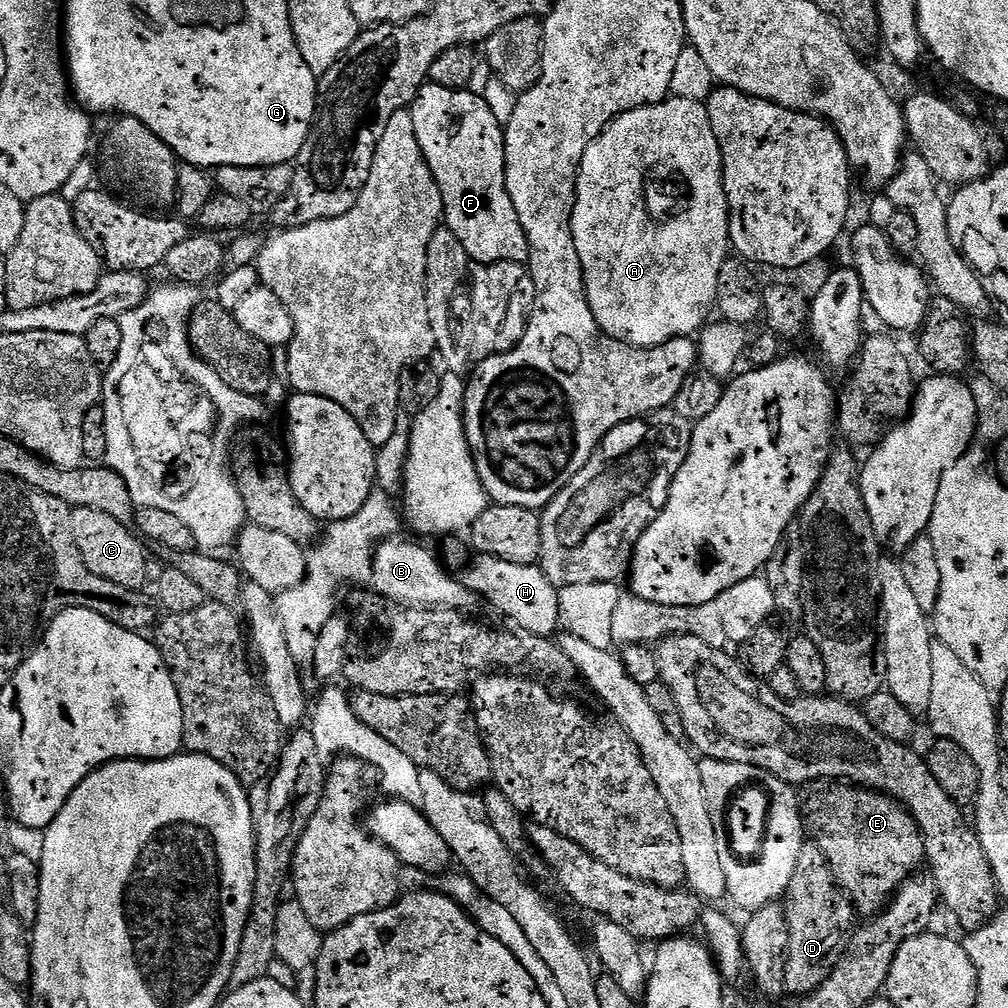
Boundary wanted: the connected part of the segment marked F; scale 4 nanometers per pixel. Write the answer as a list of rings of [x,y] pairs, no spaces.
[[[425,82],[421,86],[420,92],[416,95],[416,101],[410,105],[410,111],[414,118],[414,134],[418,134],[418,142],[424,151],[426,162],[430,166],[430,170],[434,174],[434,178],[438,182],[438,186],[442,190],[442,198],[444,199],[444,220],[446,227],[454,230],[454,234],[458,234],[458,242],[462,242],[462,246],[466,246],[466,254],[469,261],[477,264],[497,264],[498,262],[514,262],[515,264],[527,265],[528,255],[530,254],[530,246],[526,238],[526,230],[522,230],[522,222],[518,218],[518,210],[514,210],[514,202],[508,193],[506,186],[506,166],[504,165],[504,128],[494,118],[494,114],[490,112],[490,106],[479,95],[476,96],[472,90],[461,90],[458,88],[443,88],[431,82]]]

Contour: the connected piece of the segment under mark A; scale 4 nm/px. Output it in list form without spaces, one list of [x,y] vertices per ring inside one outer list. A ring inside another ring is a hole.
[[[672,96],[661,104],[643,104],[640,108],[630,110],[618,118],[614,118],[604,127],[602,134],[586,146],[580,163],[580,175],[576,178],[576,201],[572,211],[572,233],[574,234],[574,246],[578,250],[578,258],[584,275],[584,289],[590,302],[590,310],[598,322],[598,326],[613,340],[620,340],[623,344],[629,344],[635,348],[657,348],[671,340],[677,340],[679,336],[695,337],[705,324],[709,323],[711,312],[716,308],[716,295],[718,294],[718,274],[722,266],[730,258],[730,237],[732,234],[732,214],[728,210],[728,195],[724,189],[724,159],[718,138],[710,126],[710,114],[707,103],[690,98],[678,98]],[[657,166],[677,168],[691,185],[692,208],[688,209],[688,216],[680,216],[673,225],[654,226],[653,220],[649,220],[646,214],[646,200],[642,198],[642,186],[646,173]]]

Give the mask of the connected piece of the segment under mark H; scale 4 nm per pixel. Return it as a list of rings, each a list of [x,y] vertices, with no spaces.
[[[487,554],[477,555],[475,560],[462,576],[462,583],[469,593],[485,596],[498,611],[508,615],[511,623],[530,630],[530,634],[551,637],[552,631],[561,627],[560,593],[543,567],[506,562]]]

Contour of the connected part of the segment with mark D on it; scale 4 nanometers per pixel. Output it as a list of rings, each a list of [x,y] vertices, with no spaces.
[[[814,842],[805,843],[801,850],[794,878],[791,879],[782,903],[788,913],[788,929],[790,930],[790,946],[786,962],[786,988],[789,993],[807,994],[818,990],[821,984],[828,981],[828,975],[836,968],[848,949],[854,943],[858,932],[858,913],[851,900],[848,899],[840,883],[836,880],[836,871],[832,869],[832,861],[828,855]]]

